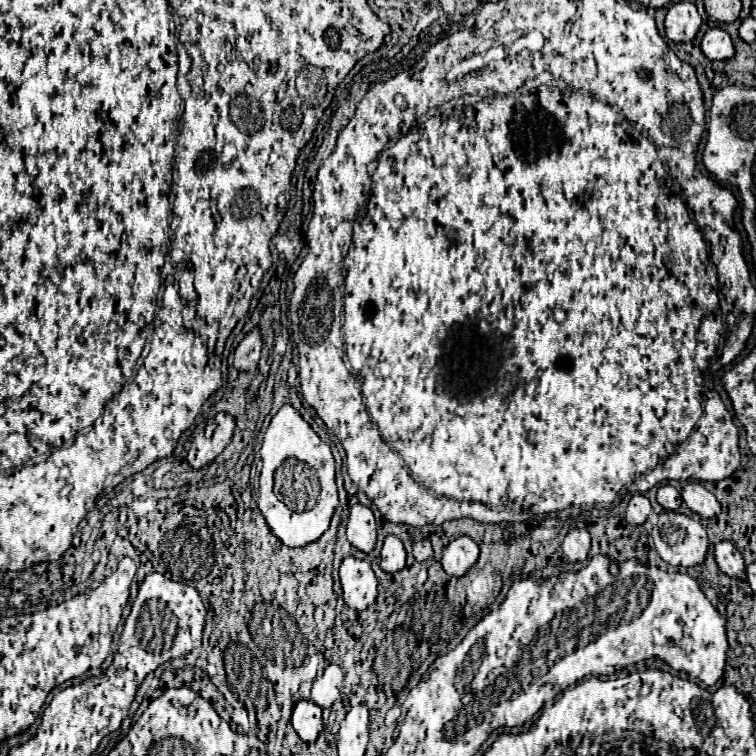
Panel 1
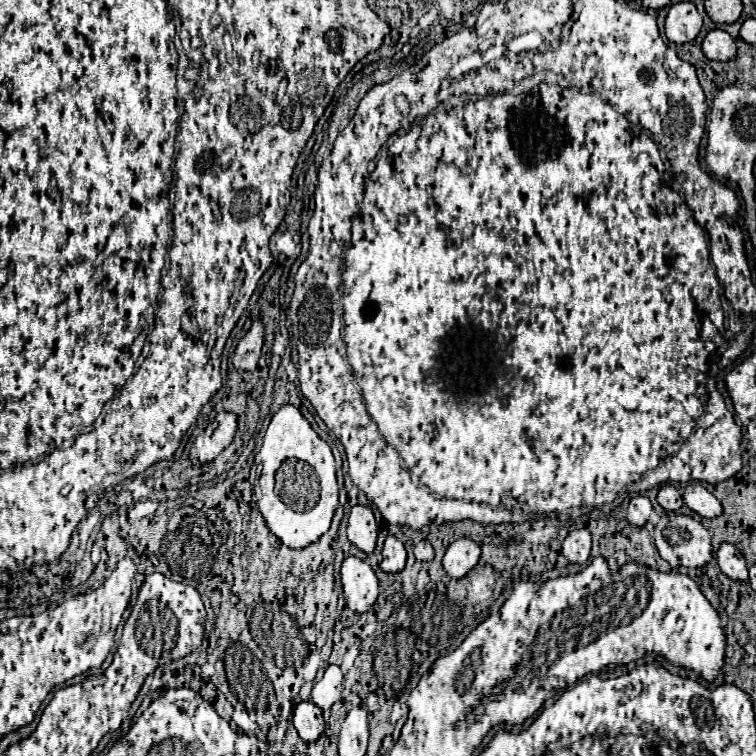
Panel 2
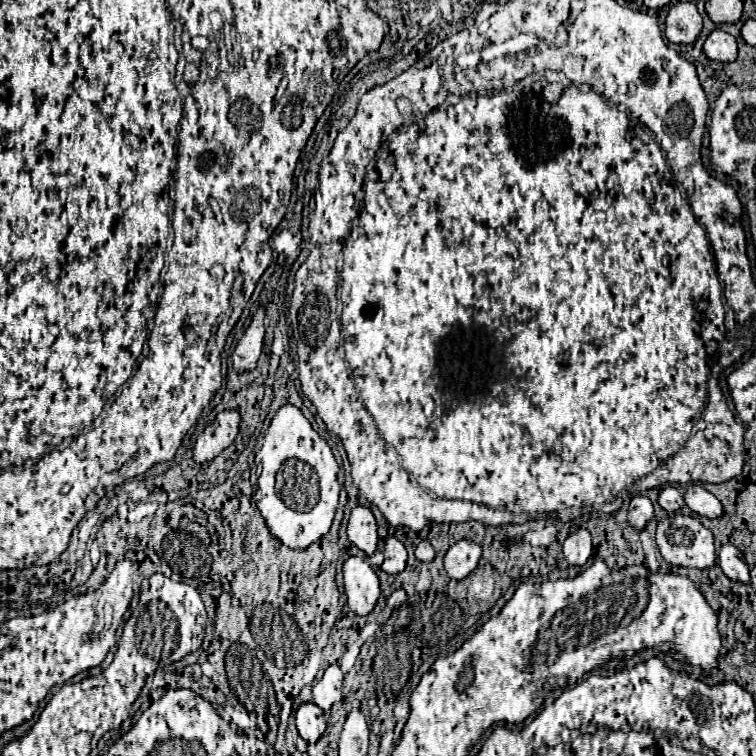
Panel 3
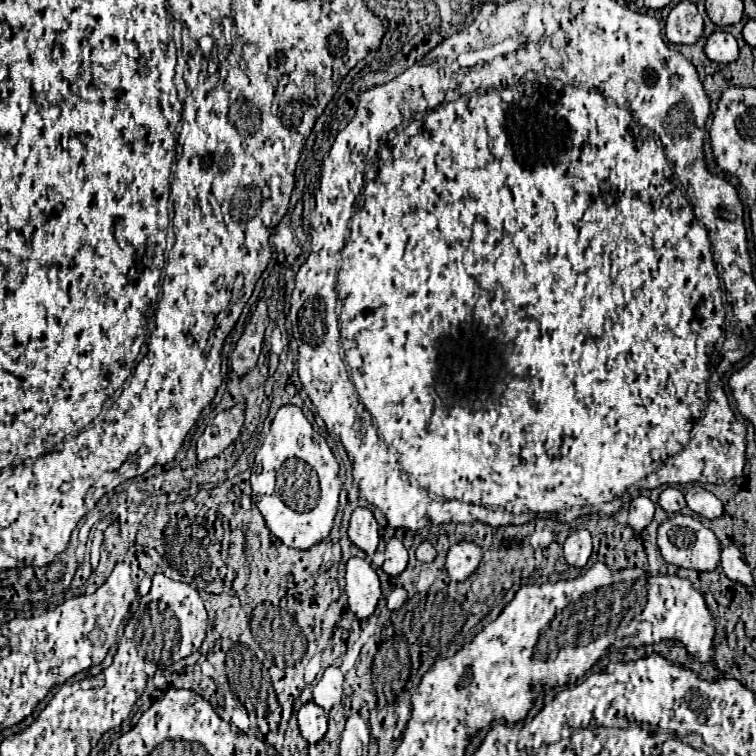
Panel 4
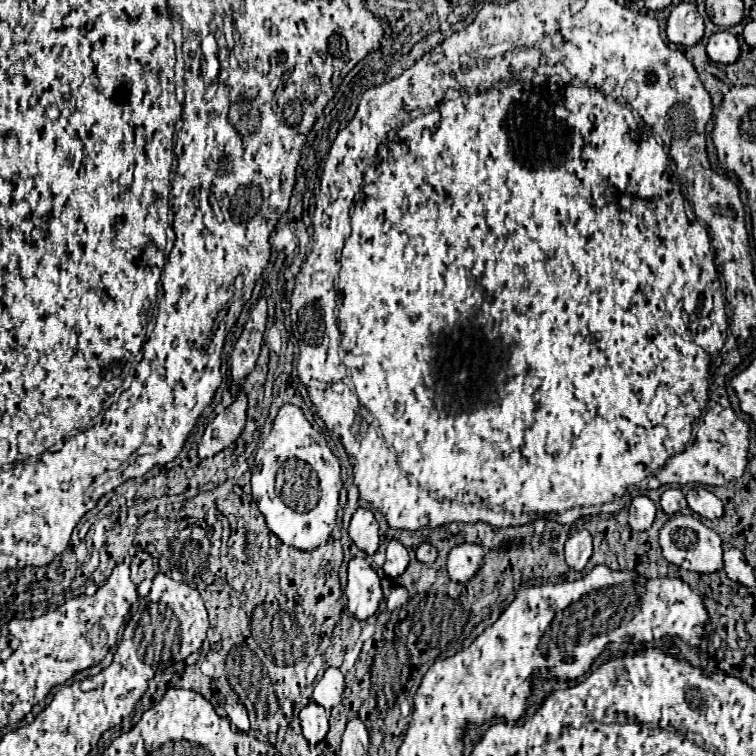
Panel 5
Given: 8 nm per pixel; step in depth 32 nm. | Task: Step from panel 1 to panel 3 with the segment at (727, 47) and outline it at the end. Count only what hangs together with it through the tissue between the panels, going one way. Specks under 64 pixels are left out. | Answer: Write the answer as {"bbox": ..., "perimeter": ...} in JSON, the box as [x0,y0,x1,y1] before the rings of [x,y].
{"bbox":[704,28,736,62],"perimeter":[[[720,28],[712,30],[704,42],[704,54],[716,62],[732,62],[736,58],[736,52],[736,40]]]}

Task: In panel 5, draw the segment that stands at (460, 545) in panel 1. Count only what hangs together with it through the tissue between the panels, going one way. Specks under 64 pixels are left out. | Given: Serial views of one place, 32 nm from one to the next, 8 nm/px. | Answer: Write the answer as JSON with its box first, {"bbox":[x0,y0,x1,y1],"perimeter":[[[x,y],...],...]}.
{"bbox":[448,544,484,582],"perimeter":[[[458,544],[448,554],[448,576],[454,582],[468,582],[480,568],[484,550],[478,544]]]}

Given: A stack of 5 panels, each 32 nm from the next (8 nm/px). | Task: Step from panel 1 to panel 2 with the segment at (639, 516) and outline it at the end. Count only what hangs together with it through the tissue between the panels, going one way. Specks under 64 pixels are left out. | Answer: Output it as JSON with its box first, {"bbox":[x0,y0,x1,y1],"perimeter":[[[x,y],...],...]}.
{"bbox":[626,496,652,526],"perimeter":[[[634,496],[628,504],[628,514],[626,514],[626,520],[632,524],[632,526],[644,526],[648,516],[652,512],[652,504],[646,496]]]}

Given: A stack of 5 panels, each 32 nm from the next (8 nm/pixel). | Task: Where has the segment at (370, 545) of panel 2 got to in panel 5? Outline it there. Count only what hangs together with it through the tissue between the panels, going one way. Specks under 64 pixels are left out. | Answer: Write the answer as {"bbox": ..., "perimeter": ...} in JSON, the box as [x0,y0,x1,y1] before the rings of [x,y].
{"bbox":[348,508,380,556],"perimeter":[[[358,508],[352,514],[348,534],[350,534],[352,542],[360,550],[364,550],[368,556],[372,556],[378,550],[378,544],[380,544],[380,538],[378,538],[378,522],[376,522],[376,518],[374,518],[374,514],[370,510]]]}

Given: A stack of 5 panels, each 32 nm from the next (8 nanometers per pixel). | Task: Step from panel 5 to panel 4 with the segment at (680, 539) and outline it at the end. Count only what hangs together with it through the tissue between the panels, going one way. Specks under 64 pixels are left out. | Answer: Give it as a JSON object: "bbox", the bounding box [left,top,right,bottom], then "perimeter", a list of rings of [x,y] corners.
{"bbox":[658,514,720,570],"perimeter":[[[670,514],[668,520],[664,520],[658,528],[658,546],[662,552],[662,558],[668,564],[680,566],[680,568],[694,568],[694,570],[714,570],[720,562],[720,544],[714,536],[714,532],[706,526],[702,526],[700,520],[694,516],[684,514]]]}

